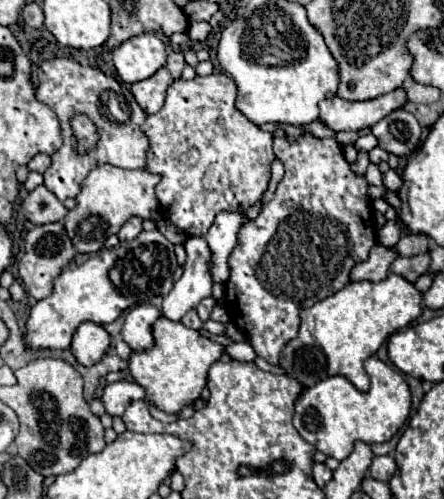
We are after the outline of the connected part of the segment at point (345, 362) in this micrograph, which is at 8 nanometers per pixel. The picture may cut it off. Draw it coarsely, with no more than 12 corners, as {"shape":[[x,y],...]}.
{"shape":[[400,274],[302,310],[280,366],[304,388],[362,366],[420,314]]}

